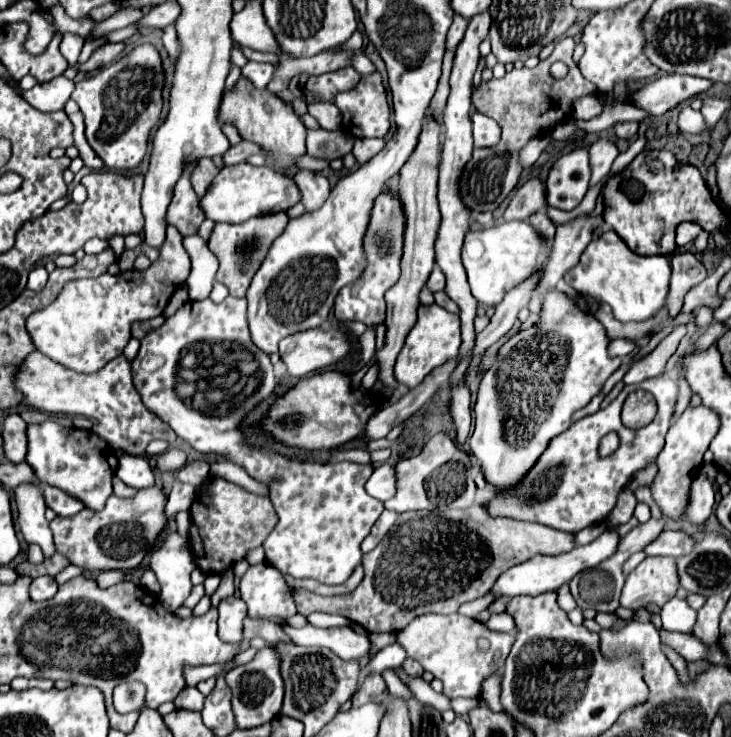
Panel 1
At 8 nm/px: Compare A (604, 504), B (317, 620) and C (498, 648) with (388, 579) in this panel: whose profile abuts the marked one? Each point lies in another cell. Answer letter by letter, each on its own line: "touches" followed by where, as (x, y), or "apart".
A: touches (528, 521)
B: touches (331, 614)
C: touches (424, 614)

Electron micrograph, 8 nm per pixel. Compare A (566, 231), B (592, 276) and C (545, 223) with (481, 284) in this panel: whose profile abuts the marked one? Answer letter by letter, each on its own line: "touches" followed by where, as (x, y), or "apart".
A: touches (547, 259)
B: apart
C: touches (538, 231)

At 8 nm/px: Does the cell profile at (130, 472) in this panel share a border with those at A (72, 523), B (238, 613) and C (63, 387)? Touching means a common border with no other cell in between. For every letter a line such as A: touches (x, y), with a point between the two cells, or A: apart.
A: touches (145, 488)
B: apart
C: touches (134, 455)

